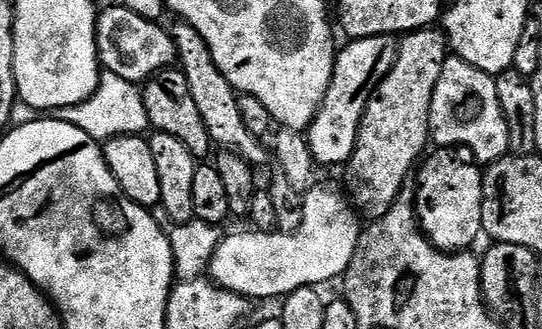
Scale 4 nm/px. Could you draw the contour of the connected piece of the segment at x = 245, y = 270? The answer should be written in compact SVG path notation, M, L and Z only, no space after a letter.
M320 179L303 196L305 218L295 232L235 232L224 235L211 259L209 276L220 288L236 292L238 296L247 297L248 301L275 300L286 298L293 290L324 286L330 280L338 281L353 262L353 254L357 250L357 242L361 231L361 217L355 210L351 197L342 183L335 180Z

